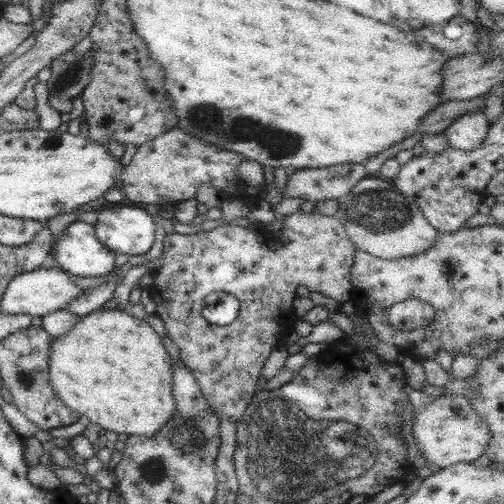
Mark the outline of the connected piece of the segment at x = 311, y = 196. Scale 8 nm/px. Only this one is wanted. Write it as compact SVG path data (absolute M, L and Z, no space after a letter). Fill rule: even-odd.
M340 164L326 168L295 170L289 174L284 197L314 202L339 199L348 194L368 173L363 164Z

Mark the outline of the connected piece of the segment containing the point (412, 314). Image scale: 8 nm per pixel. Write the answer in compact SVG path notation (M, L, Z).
M415 299L394 304L387 312L389 323L399 332L430 326L434 317L435 311L430 304Z

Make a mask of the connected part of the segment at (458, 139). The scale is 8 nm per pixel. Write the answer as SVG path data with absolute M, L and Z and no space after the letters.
M472 111L455 118L442 133L452 148L470 150L486 136L490 123L482 111Z

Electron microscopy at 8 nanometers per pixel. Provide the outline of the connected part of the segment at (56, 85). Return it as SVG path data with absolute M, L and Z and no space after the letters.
M90 48L84 56L76 57L70 50L52 62L52 76L46 82L48 102L60 114L70 113L73 100L81 98L86 90L90 82L90 70L94 66L92 52L94 49Z

